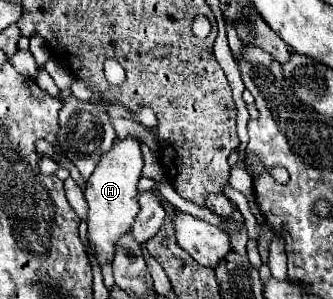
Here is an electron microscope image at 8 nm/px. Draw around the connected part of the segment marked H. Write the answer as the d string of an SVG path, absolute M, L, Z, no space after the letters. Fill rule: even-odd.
M123 139L115 141L111 151L107 151L97 169L93 171L91 179L85 185L85 201L89 205L87 213L87 251L95 251L93 257L97 259L99 267L113 263L113 253L117 251L117 239L131 231L133 219L139 211L137 205L137 181L141 177L143 155L139 149L137 139Z

